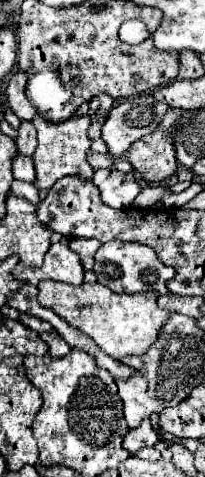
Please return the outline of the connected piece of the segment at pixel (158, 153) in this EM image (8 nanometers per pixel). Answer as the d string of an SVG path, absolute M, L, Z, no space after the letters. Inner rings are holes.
M169 109L161 125L153 133L135 141L127 149L127 155L123 155L123 159L127 159L147 183L161 183L177 173L171 125L179 119L181 113L181 109Z

